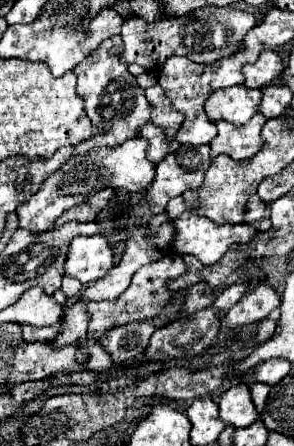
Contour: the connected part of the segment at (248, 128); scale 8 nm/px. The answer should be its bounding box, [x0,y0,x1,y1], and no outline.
[211,114,267,162]

